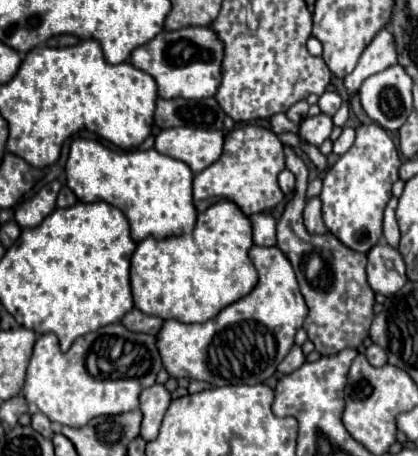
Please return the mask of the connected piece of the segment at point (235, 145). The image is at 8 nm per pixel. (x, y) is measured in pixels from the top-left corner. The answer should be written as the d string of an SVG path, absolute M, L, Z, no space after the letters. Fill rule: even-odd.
M244 125L232 129L224 137L224 151L216 163L202 173L194 175L194 207L198 213L210 207L218 199L226 199L238 205L244 215L254 215L276 207L284 193L278 187L278 173L284 169L284 145L268 127Z

